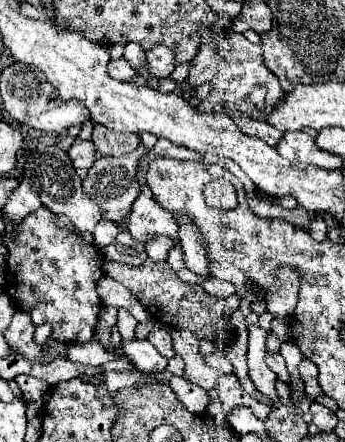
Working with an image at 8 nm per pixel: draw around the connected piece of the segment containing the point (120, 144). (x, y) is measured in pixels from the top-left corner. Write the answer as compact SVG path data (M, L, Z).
M94 124L92 142L96 144L96 150L102 156L122 156L122 154L130 154L140 144L136 134L128 134L128 132L118 134L118 132L108 130L106 126L100 126L100 124Z

